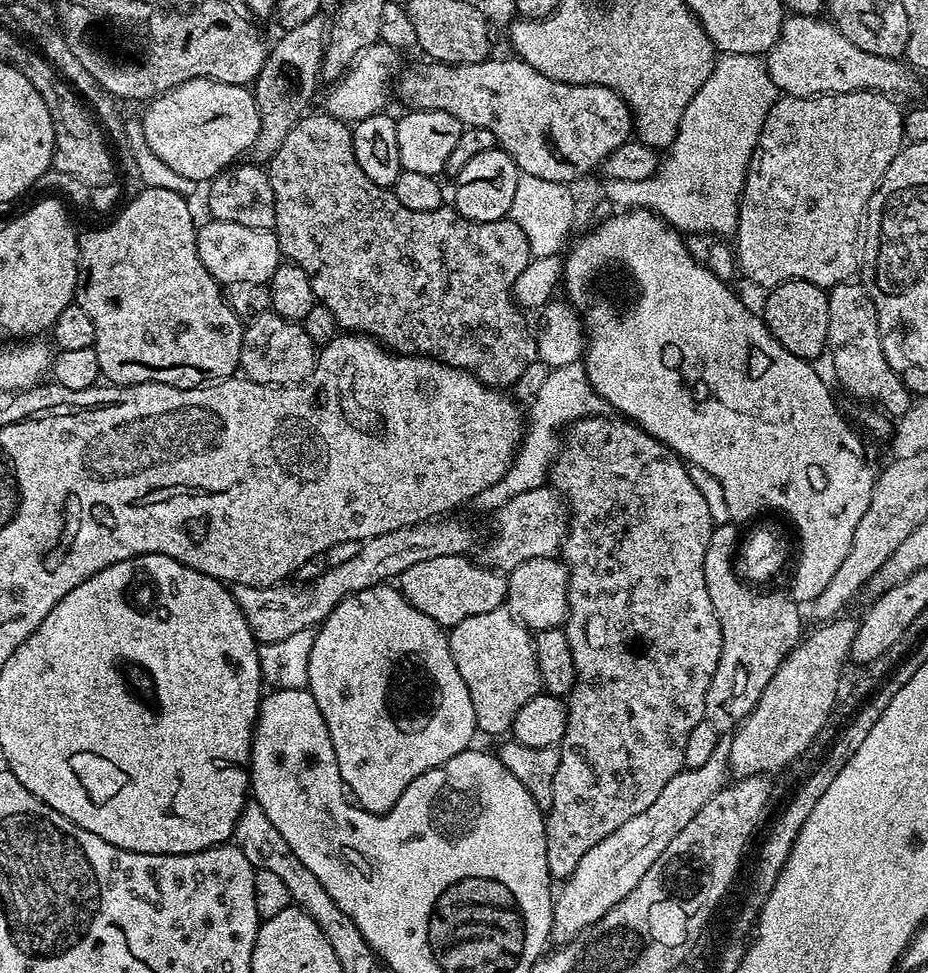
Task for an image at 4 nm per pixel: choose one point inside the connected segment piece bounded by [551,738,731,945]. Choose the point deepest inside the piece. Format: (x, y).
(608, 872)

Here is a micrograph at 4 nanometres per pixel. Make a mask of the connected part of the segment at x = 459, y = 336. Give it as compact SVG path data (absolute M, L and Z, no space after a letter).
M305 114L296 123L294 130L286 134L282 146L278 146L278 154L274 154L274 158L266 165L270 186L274 186L274 210L276 211L274 231L278 238L281 257L306 270L306 278L310 278L310 286L314 290L317 301L324 304L326 310L330 310L330 314L334 314L336 323L341 329L352 334L370 336L385 349L396 354L430 356L438 362L449 364L452 368L461 368L462 371L471 372L472 375L477 376L489 388L507 389L509 387L507 384L514 383L527 370L528 363L536 360L536 338L533 329L530 324L528 328L528 320L523 316L525 313L513 299L515 280L533 258L531 246L527 242L522 227L509 218L479 224L458 215L455 207L452 206L442 206L438 210L429 212L406 210L406 206L398 202L391 188L378 186L370 182L366 174L362 174L362 166L358 166L358 158L354 158L352 128L345 121L335 120L327 114L312 115Z

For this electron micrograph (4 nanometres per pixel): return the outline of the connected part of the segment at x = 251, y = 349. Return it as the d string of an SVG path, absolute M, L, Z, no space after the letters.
M271 310L258 314L253 320L247 321L242 338L242 350L240 351L239 371L247 379L259 384L270 384L274 388L286 388L293 384L302 384L311 381L314 374L314 366L318 355L318 346L306 334L303 323L282 318L277 312Z

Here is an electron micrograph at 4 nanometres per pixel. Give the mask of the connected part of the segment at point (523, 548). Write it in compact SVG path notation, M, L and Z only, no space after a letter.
M541 486L526 490L526 494L518 494L496 509L496 533L489 538L488 545L484 548L483 563L507 574L522 566L522 562L555 557L568 533L568 517L568 509L560 493L551 487Z

